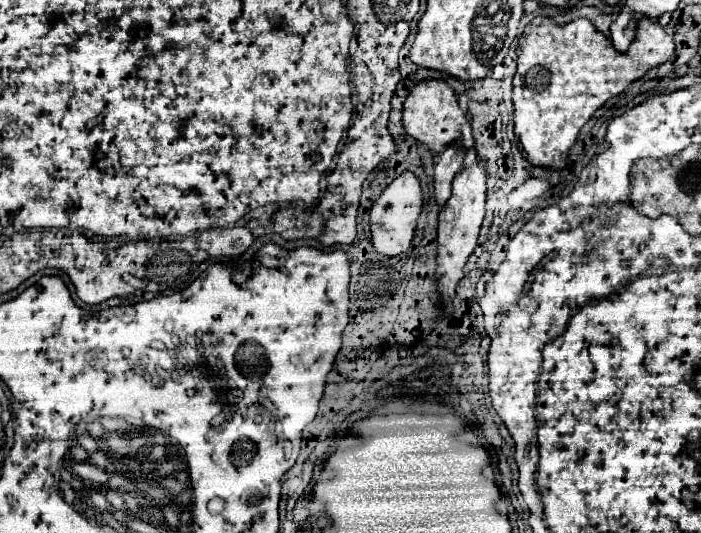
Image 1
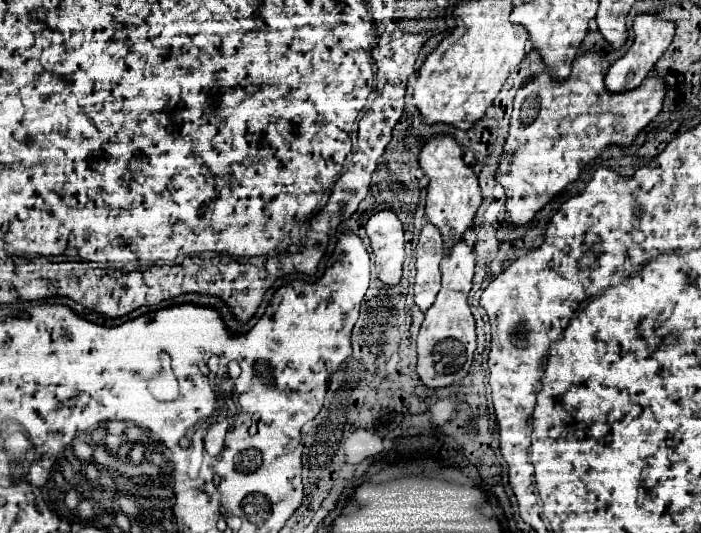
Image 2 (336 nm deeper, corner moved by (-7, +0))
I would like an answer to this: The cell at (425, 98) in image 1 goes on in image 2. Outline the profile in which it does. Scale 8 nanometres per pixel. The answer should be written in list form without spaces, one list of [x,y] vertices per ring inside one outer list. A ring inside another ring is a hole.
[[[437,135],[429,139],[419,155],[419,163],[423,173],[429,177],[429,187],[427,187],[427,205],[425,213],[431,225],[435,225],[441,231],[443,237],[443,249],[445,255],[451,251],[455,243],[463,239],[463,233],[471,229],[475,211],[481,205],[481,189],[479,181],[469,165],[463,161],[463,149],[457,145],[457,141],[451,135]]]

